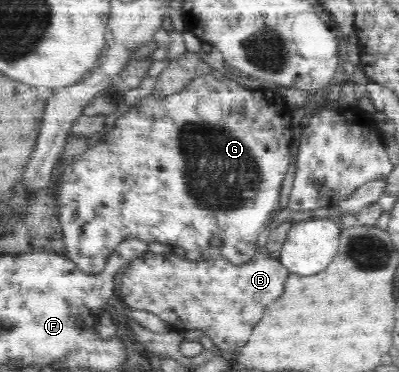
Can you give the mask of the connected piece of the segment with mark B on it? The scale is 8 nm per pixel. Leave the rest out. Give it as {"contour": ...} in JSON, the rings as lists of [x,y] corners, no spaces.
{"contour":[[[260,248],[243,265],[228,263],[224,255],[217,255],[211,259],[188,260],[182,252],[174,249],[163,255],[148,251],[125,267],[125,272],[120,278],[120,296],[128,308],[146,310],[159,316],[168,324],[167,328],[170,331],[180,333],[186,330],[201,330],[212,339],[214,349],[218,353],[236,353],[248,342],[252,329],[259,323],[266,307],[283,293],[289,274],[277,255],[270,256],[267,250]]]}

